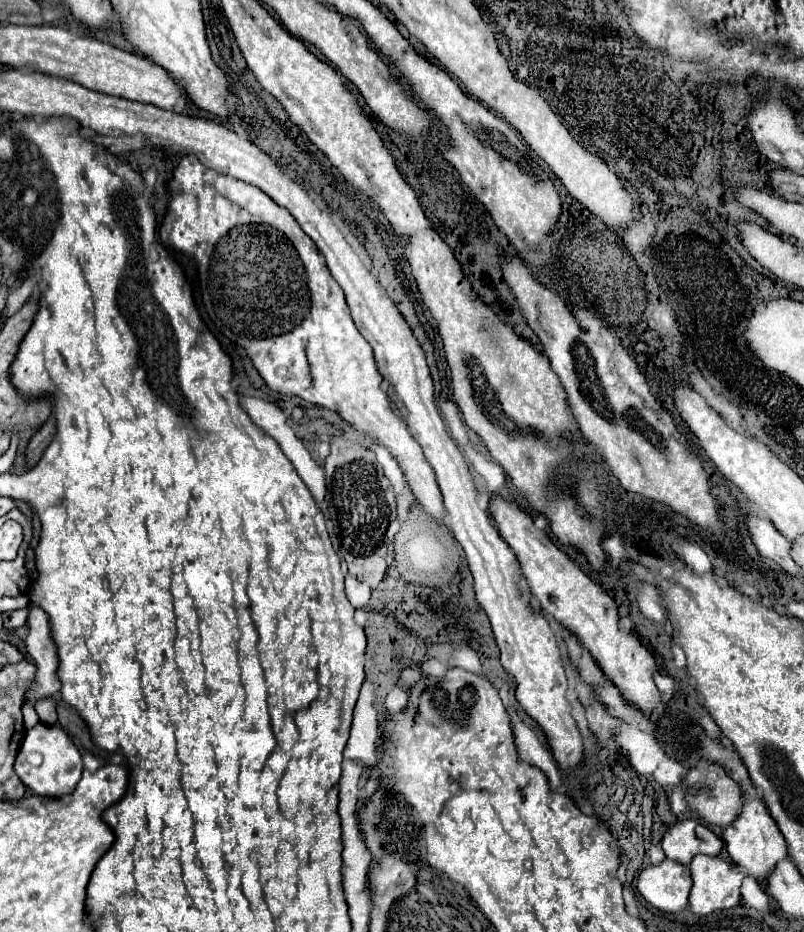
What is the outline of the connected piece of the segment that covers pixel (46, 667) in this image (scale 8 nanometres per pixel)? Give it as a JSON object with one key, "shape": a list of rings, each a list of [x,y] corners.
{"shape":[[[33,607],[29,611],[29,617],[27,617],[27,635],[23,637],[25,645],[27,645],[27,653],[35,659],[35,665],[37,665],[37,677],[35,677],[35,685],[31,689],[27,689],[24,695],[24,701],[22,705],[22,714],[24,720],[24,726],[26,730],[31,729],[37,723],[40,722],[37,713],[35,713],[34,704],[39,699],[50,698],[61,689],[61,681],[57,677],[57,669],[59,669],[59,657],[57,657],[57,645],[51,637],[51,625],[49,625],[49,617],[43,609],[39,607]]]}

